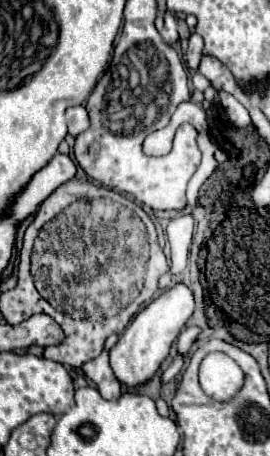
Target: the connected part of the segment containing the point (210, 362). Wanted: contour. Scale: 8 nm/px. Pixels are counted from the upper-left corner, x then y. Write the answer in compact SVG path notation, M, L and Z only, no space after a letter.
M210 353L200 365L200 385L208 397L230 401L244 385L244 373L234 359L224 353Z

